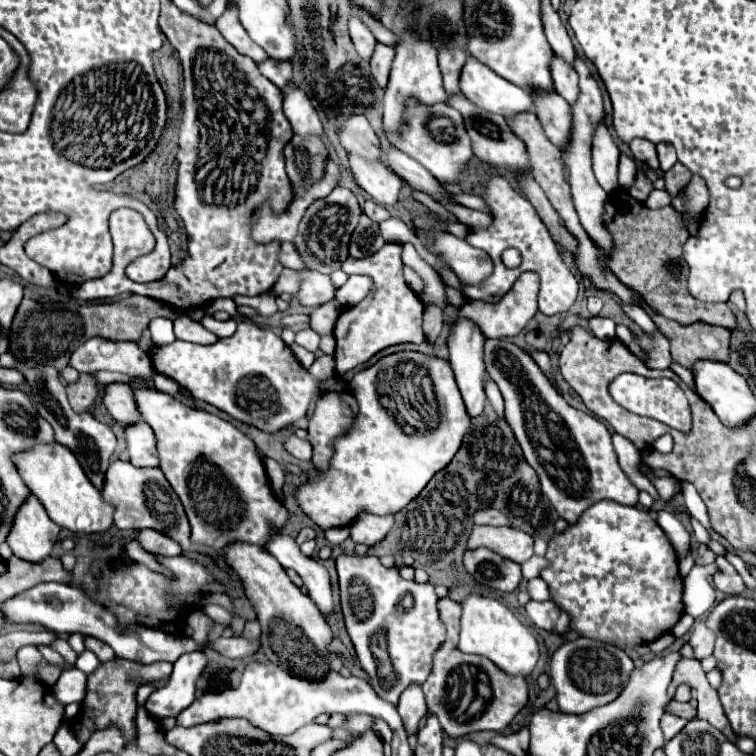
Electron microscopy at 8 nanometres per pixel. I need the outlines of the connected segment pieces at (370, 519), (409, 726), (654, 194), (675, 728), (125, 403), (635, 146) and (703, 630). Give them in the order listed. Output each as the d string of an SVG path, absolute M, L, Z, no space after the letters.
M361 512L355 518L355 524L351 524L351 538L359 544L373 546L387 536L393 522L395 522L393 514L375 516L375 514L369 514L369 512Z
M421 684L407 686L399 698L399 714L403 718L403 726L407 732L417 732L417 724L423 716L427 716L427 702L421 690Z
M653 189L644 205L649 208L649 210L657 210L657 208L663 208L663 206L671 204L671 200L673 200L673 198L671 198L671 194L669 194L667 190Z
M665 714L665 716L661 718L661 730L663 730L663 734L665 734L665 740L671 740L685 724L687 724L685 718L677 718L677 716Z
M109 384L103 396L103 404L109 410L109 414L123 426L129 426L129 422L141 422L137 402L133 402L133 388L129 384Z
M635 138L631 142L631 152L633 152L633 158L647 164L649 168L659 168L659 160L657 160L657 152L655 152L655 144L651 144L649 140L641 140L641 138Z
M705 620L697 622L697 628L693 630L689 644L691 644L693 650L695 650L695 658L697 658L697 660L703 660L703 658L707 658L707 656L713 654L715 638L713 638L713 630L709 630L709 628L705 626Z

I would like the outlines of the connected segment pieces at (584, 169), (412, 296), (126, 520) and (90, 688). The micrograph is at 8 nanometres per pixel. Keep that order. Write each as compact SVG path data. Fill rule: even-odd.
M577 58L575 70L579 74L579 90L581 90L581 94L579 94L579 100L571 106L571 110L573 110L573 134L571 134L571 144L563 152L563 162L567 166L567 180L571 184L573 204L575 204L575 210L579 214L579 220L581 220L585 232L607 254L613 254L613 238L609 236L609 230L605 230L605 222L603 222L607 192L599 186L592 169L591 160L592 137L595 134L595 130L597 130L597 126L603 120L603 98L601 98L601 90L597 86L597 82L591 78L589 68L585 66L585 62L581 58Z
M385 244L377 254L369 258L347 258L341 266L347 274L367 274L373 278L373 288L357 306L345 306L341 316L335 324L335 360L337 360L337 374L345 374L355 366L367 362L379 350L401 344L401 342L415 342L421 344L425 340L421 330L421 316L423 304L417 294L407 286L403 278L403 260L401 260L401 244Z
M117 460L109 466L105 474L105 482L101 488L101 494L107 502L115 506L115 526L121 530L143 530L143 528L153 528L159 530L173 540L177 540L183 548L183 552L207 552L215 554L209 548L195 546L189 542L189 522L185 518L185 510L169 486L167 478L161 474L161 468L137 468L131 462Z
M115 658L107 664L101 664L93 674L89 674L87 678L87 694L83 698L83 708L81 714L77 716L77 720L71 724L73 734L81 740L81 744L85 744L91 736L91 732L97 730L105 730L109 726L117 726L121 736L127 742L133 742L137 738L137 726L135 726L135 716L137 716L137 704L135 704L135 690L137 684L133 684L129 678L139 678L139 680L157 680L157 678L165 678L171 674L173 664L169 662L155 662L149 666L137 664L137 662L129 662L129 660L121 660Z

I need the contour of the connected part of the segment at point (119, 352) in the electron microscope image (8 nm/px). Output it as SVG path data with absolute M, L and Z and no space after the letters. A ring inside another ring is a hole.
M91 338L81 344L69 360L79 372L121 372L131 378L153 380L155 366L145 350L139 348L135 342L113 342L105 338Z

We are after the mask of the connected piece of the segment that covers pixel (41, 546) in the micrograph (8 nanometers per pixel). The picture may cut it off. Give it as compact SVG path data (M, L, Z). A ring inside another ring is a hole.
M29 496L15 516L7 544L17 558L43 562L51 556L59 530L61 528L47 516L41 502L35 496Z

